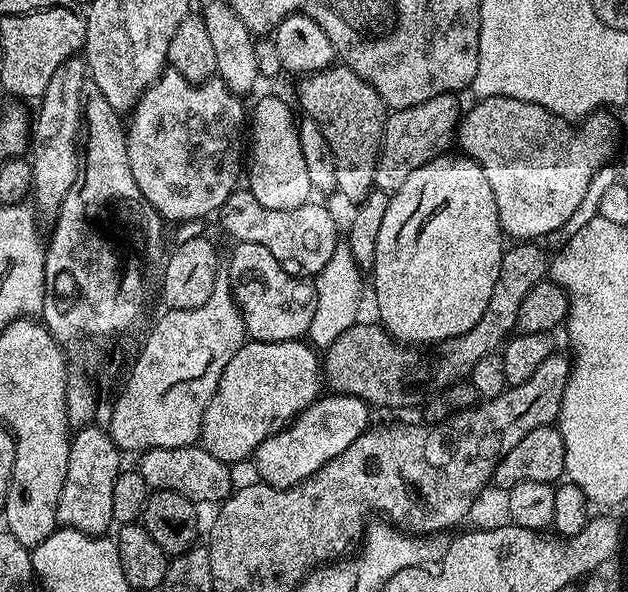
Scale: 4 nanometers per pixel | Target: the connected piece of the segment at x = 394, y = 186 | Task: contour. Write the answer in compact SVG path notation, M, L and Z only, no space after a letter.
M449 94L432 98L413 108L398 108L384 124L384 141L376 163L376 188L381 193L397 192L410 178L415 168L429 164L438 156L445 155L453 147L462 119L462 108L456 105L457 97Z

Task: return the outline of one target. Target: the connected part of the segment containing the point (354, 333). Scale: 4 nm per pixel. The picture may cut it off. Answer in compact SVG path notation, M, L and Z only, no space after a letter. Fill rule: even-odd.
M520 242L515 246L509 247L504 253L504 265L500 267L500 277L494 286L494 294L490 294L490 306L486 306L486 314L466 334L462 334L453 340L444 341L437 356L428 356L423 360L419 356L419 351L409 350L405 345L393 340L392 335L388 333L379 323L364 324L358 322L338 338L323 353L322 371L327 387L333 393L342 396L357 396L362 398L373 409L379 408L408 408L411 404L419 405L428 399L429 396L440 392L443 388L449 388L455 384L467 381L472 375L474 366L482 358L486 358L491 352L503 349L506 341L516 332L516 323L518 322L518 312L522 310L522 304L526 302L526 296L530 294L536 284L542 282L550 272L550 256L540 249L541 245L536 242Z

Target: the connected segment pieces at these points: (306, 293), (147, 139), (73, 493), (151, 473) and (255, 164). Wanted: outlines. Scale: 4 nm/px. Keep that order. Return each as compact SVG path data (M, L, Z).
M254 242L237 243L235 247L232 258L226 262L226 279L244 319L245 333L251 339L266 342L307 337L310 318L314 318L316 305L315 283L281 266L278 258L270 254L270 250L254 246Z
M165 70L155 80L149 88L140 96L140 101L136 103L136 107L132 109L126 120L126 131L128 141L126 142L126 154L128 155L128 165L130 166L130 174L134 174L134 182L138 182L138 190L142 190L142 194L146 198L146 202L150 202L150 206L154 206L154 210L165 221L171 220L200 220L203 216L219 213L220 208L226 202L226 198L230 198L232 192L237 191L238 184L236 179L242 176L242 160L240 164L240 151L246 148L246 108L244 112L244 104L239 95L229 90L229 88L220 81L219 78L213 78L206 81L205 84L191 84L186 82L186 78L182 78L182 74Z
M81 427L77 431L80 433L71 437L70 462L66 466L66 482L62 482L62 494L58 498L56 519L63 527L102 536L114 524L114 482L122 471L122 452L103 427L92 427Z
M193 446L191 448L148 448L145 452L139 453L138 460L140 460L140 464L138 464L138 470L142 474L142 478L148 484L149 489L152 490L170 490L174 494L182 494L187 498L187 500L191 500L193 502L201 502L200 500L205 500L205 502L208 504L214 503L213 505L215 505L217 502L223 502L227 500L234 491L234 483L232 484L233 469L229 467L229 465L223 464L218 458L214 458L214 454L207 452L203 446Z
M264 96L256 104L256 109L251 109L250 112L250 152L252 148L252 161L247 161L246 164L246 180L248 176L248 184L246 184L247 191L254 194L254 198L258 198L258 202L262 202L262 206L266 206L270 210L294 210L302 206L303 204L309 203L313 199L314 189L310 186L310 174L306 171L306 162L302 158L302 146L298 144L298 130L296 125L298 123L297 117L292 117L292 112L279 100L276 96Z

